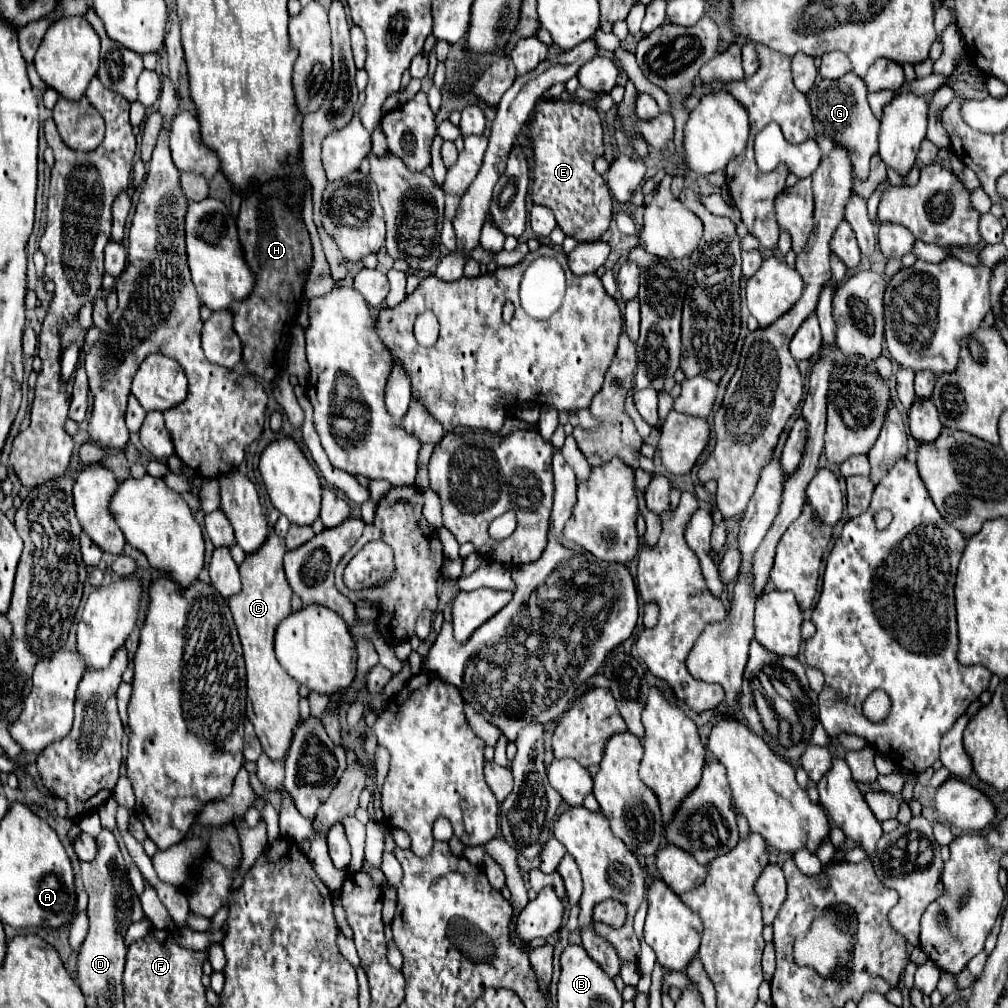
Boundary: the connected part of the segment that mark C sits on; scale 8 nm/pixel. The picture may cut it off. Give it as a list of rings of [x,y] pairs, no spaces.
[[[272,529],[262,543],[260,549],[248,553],[240,565],[242,589],[234,597],[228,599],[230,611],[238,625],[244,659],[246,659],[246,683],[248,683],[248,699],[252,701],[254,715],[250,721],[254,723],[256,735],[270,759],[284,759],[294,735],[294,727],[300,721],[298,715],[298,683],[284,673],[282,665],[278,665],[274,657],[274,629],[276,625],[290,615],[290,599],[292,589],[284,577],[282,557],[286,553],[286,543]]]

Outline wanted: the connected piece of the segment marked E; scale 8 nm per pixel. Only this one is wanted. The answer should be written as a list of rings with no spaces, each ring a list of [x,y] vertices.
[[[552,99],[546,103],[538,105],[538,111],[532,121],[532,129],[528,133],[532,137],[532,149],[536,157],[536,167],[534,167],[534,183],[532,183],[532,201],[536,205],[550,207],[560,229],[566,235],[576,237],[578,241],[598,241],[602,233],[608,229],[612,221],[612,209],[614,209],[614,199],[610,195],[610,189],[602,175],[594,171],[594,159],[604,153],[604,143],[602,143],[602,121],[596,113],[594,107],[582,101],[574,99]]]

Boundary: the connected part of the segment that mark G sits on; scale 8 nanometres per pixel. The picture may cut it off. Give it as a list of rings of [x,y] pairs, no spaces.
[[[852,71],[838,81],[822,79],[810,93],[808,93],[810,109],[814,113],[814,129],[816,137],[830,137],[836,145],[846,145],[850,153],[850,161],[854,173],[860,179],[868,177],[868,163],[874,153],[878,153],[878,133],[880,133],[880,119],[872,113],[868,99],[866,99],[866,85],[864,81],[854,75]]]

